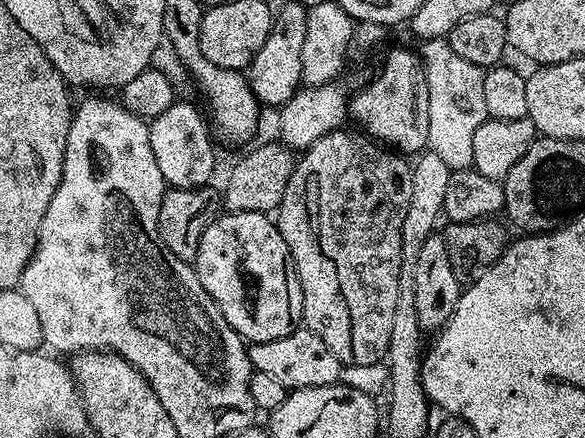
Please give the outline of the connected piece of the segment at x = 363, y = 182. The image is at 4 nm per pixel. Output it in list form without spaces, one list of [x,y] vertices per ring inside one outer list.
[[[347,130],[330,131],[328,135],[321,137],[298,156],[289,177],[289,185],[285,185],[285,197],[281,197],[277,208],[277,226],[281,237],[285,237],[285,245],[289,245],[295,262],[295,272],[301,285],[302,326],[306,330],[317,333],[317,337],[321,337],[321,341],[329,345],[329,353],[333,353],[333,357],[337,357],[343,367],[352,367],[353,365],[383,363],[387,353],[389,333],[393,333],[393,313],[397,313],[397,289],[401,277],[402,261],[402,225],[405,222],[406,210],[409,209],[413,181],[411,180],[412,164],[406,163],[408,160],[402,154],[380,145],[358,130]]]

